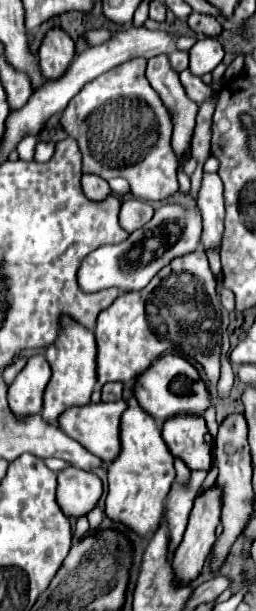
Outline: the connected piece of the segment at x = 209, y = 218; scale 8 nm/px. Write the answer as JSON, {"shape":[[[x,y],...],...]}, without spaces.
{"shape":[[[204,174],[198,192],[198,208],[204,218],[204,234],[202,234],[204,250],[220,248],[224,232],[224,198],[222,198],[222,180],[218,174]]]}

